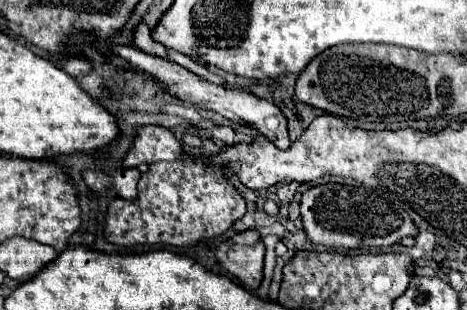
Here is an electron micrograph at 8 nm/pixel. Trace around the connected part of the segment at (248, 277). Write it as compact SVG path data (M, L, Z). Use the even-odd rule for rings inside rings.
M245 230L235 234L233 238L225 240L217 248L219 264L229 270L239 282L249 288L257 290L263 278L263 254L265 246L257 230Z

